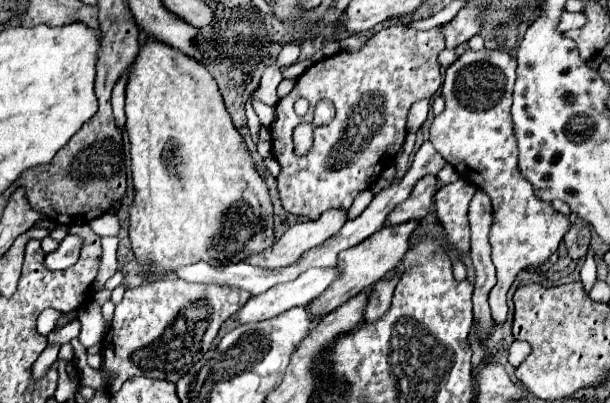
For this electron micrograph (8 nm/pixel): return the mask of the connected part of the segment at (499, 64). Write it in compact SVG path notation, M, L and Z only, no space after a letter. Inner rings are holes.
M468 50L452 66L448 66L440 90L446 108L430 124L430 142L434 144L434 148L444 156L444 160L448 160L454 166L454 170L460 174L462 180L484 190L492 200L494 214L490 228L490 246L492 246L492 262L498 270L498 284L490 292L490 308L496 324L502 324L506 320L508 314L506 292L512 286L516 274L520 270L540 270L540 266L544 266L544 262L558 250L562 238L566 236L572 224L570 218L554 210L550 202L540 200L534 194L534 186L518 170L518 146L516 146L512 114L510 114L514 82L516 82L516 60L510 54L498 50L480 50L480 52Z

